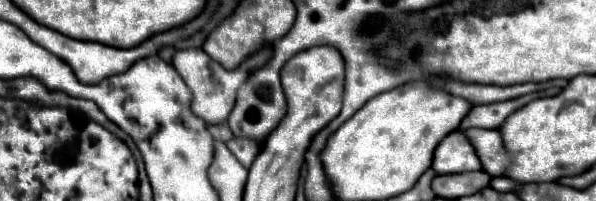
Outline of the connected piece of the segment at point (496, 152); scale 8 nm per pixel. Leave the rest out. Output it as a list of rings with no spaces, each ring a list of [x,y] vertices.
[[[468,128],[468,130],[460,130],[464,132],[464,136],[470,140],[470,144],[476,150],[476,156],[482,162],[482,170],[488,172],[490,176],[502,176],[508,158],[506,158],[506,150],[500,138],[498,130],[484,130],[484,128]]]

